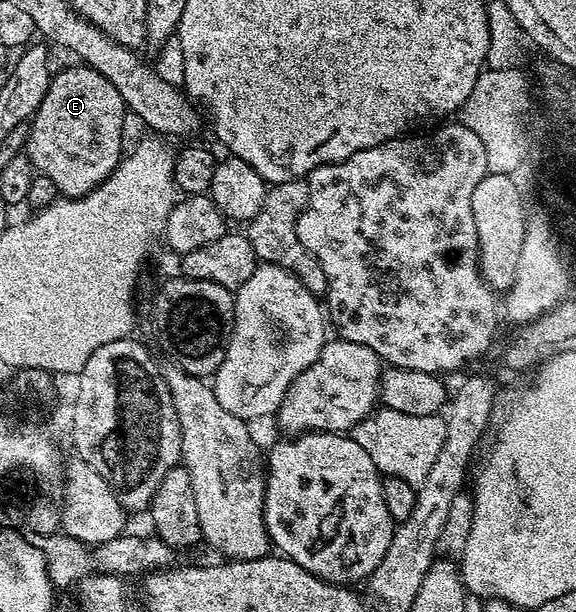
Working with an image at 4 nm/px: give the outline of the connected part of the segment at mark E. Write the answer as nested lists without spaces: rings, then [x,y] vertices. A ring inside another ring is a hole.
[[[68,66],[56,71],[51,77],[51,85],[45,94],[45,98],[41,102],[41,106],[36,110],[34,116],[29,121],[29,131],[27,134],[27,144],[25,155],[31,159],[31,165],[34,166],[36,173],[53,181],[53,186],[57,186],[60,197],[70,198],[72,196],[84,196],[89,194],[101,182],[105,182],[105,178],[109,178],[109,174],[113,174],[113,170],[119,165],[119,161],[125,155],[125,147],[123,148],[123,112],[125,113],[125,105],[121,94],[117,94],[117,86],[113,86],[113,82],[109,82],[109,78],[105,78],[97,70],[86,66]]]

